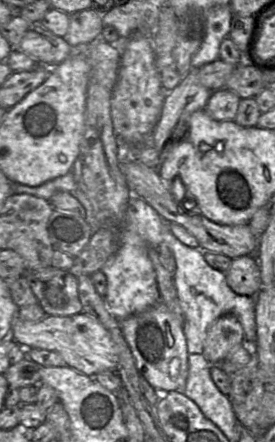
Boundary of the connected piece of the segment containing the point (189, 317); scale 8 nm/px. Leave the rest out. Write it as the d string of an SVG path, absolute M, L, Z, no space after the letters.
M169 224L162 234L163 242L171 248L176 270L173 282L176 288L179 303L184 315L183 330L187 340L189 353L202 354L204 342L209 327L220 317L226 314L234 315L242 324L244 330L244 345L252 356L256 356L256 316L255 299L252 296L235 293L226 281L225 272L212 268L204 259L203 251L191 248L179 241L170 231Z

